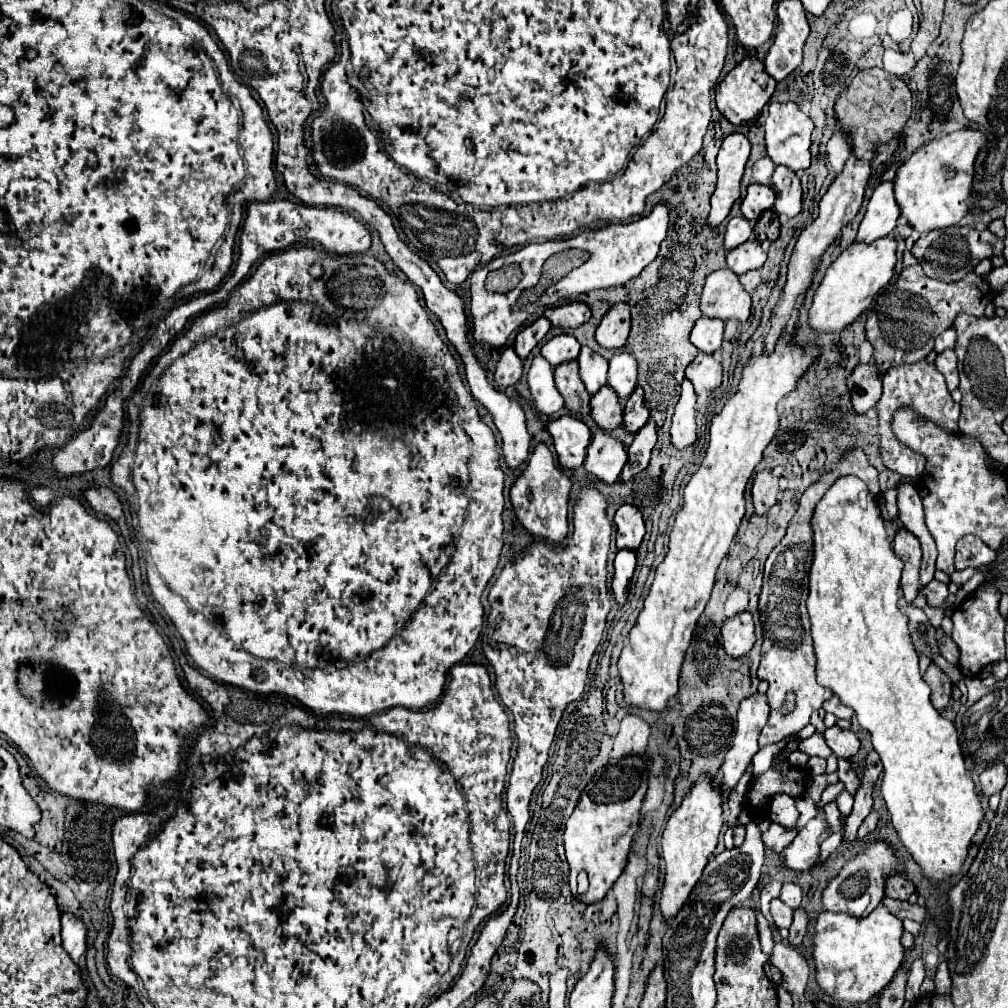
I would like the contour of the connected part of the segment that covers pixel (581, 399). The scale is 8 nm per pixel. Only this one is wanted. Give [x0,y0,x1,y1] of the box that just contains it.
[554,361,590,415]

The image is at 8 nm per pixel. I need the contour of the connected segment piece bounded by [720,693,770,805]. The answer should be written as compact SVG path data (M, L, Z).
M752 695L740 703L738 709L738 725L736 735L730 751L726 753L726 759L720 767L722 771L722 783L720 793L724 799L724 805L728 803L730 791L736 787L736 783L746 773L748 765L752 763L752 757L758 753L758 737L762 727L768 723L768 701L766 695Z

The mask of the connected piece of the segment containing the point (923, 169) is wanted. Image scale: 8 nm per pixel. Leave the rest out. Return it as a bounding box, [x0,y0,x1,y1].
[894,129,994,233]

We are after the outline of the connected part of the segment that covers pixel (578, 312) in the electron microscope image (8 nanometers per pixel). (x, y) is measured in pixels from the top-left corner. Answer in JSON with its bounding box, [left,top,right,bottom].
[544,303,590,329]

